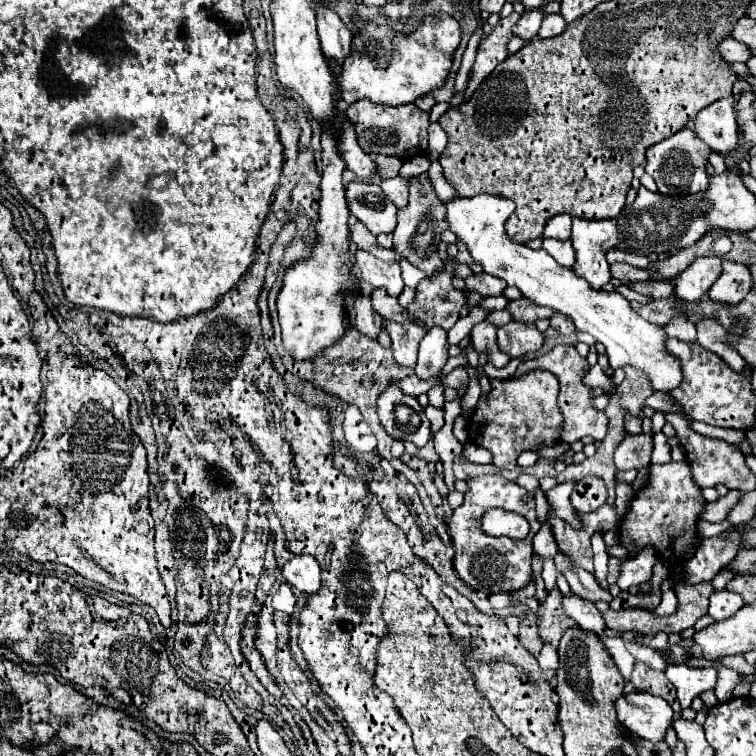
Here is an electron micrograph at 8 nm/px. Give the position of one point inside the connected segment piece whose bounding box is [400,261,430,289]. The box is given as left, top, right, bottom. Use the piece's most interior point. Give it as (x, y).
(412, 275)

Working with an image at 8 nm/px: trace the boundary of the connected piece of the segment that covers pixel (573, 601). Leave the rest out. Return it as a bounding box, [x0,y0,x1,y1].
[562,593,606,633]

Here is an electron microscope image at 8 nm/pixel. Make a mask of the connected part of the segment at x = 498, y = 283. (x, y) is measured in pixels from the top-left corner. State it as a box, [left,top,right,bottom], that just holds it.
[464,273,506,295]

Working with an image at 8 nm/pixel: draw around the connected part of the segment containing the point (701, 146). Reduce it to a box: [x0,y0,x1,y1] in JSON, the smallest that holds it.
[644,127,710,195]

